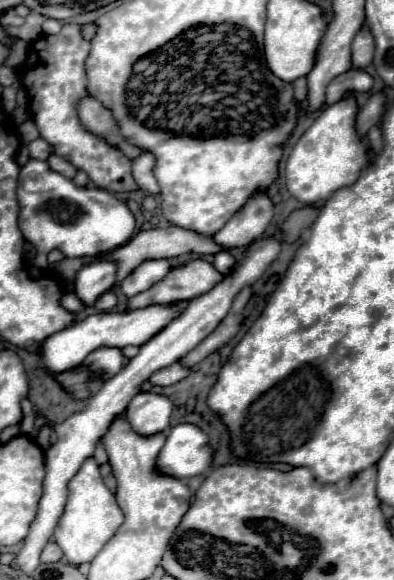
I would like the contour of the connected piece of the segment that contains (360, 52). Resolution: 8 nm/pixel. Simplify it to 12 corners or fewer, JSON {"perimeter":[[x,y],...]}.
{"perimeter":[[360,29],[352,43],[352,69],[372,63],[374,39]]}

